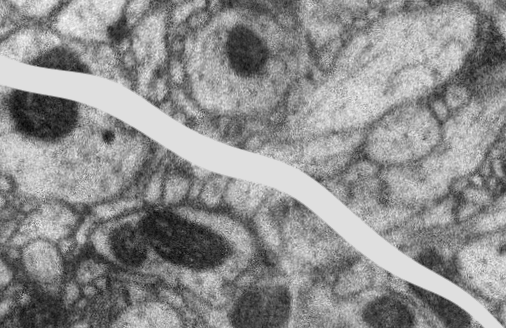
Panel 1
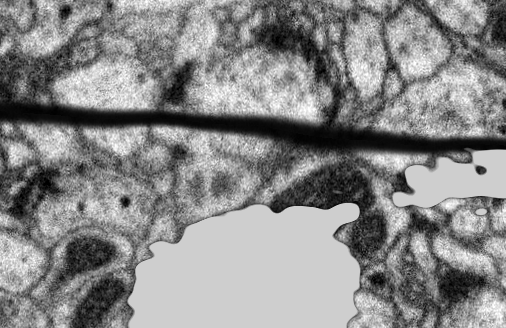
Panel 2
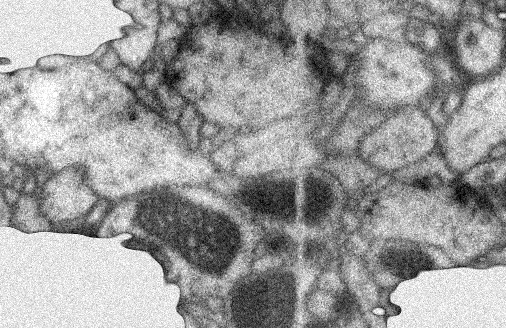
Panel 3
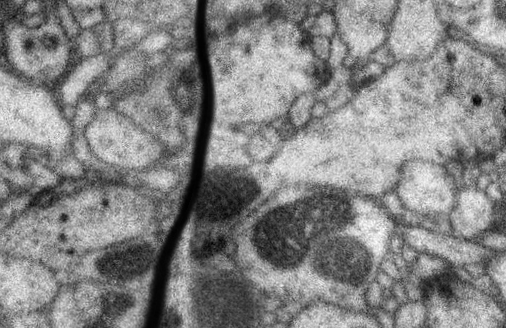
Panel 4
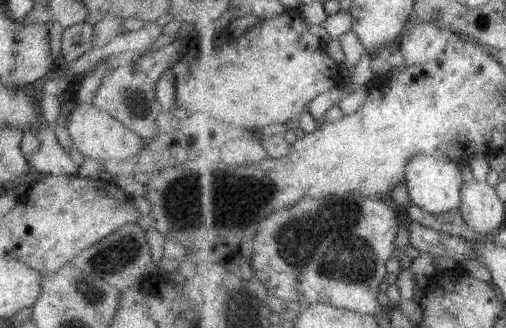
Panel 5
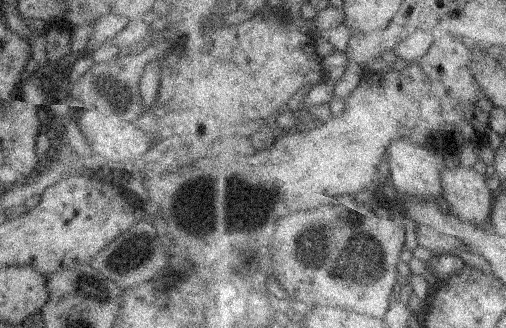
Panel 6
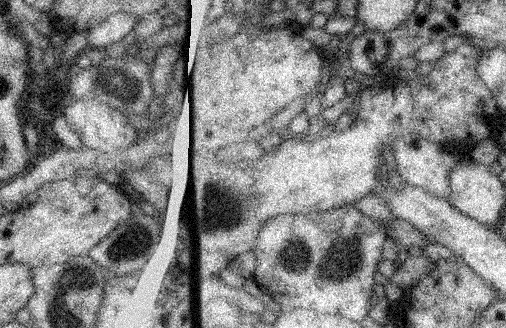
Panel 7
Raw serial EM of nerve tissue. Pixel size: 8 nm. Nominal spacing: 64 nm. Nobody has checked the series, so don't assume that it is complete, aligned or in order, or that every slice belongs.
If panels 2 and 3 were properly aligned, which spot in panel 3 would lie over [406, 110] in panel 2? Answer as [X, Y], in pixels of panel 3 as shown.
[96, 85]

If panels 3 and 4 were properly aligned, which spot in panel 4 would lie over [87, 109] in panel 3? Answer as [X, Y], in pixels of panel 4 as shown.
[409, 107]

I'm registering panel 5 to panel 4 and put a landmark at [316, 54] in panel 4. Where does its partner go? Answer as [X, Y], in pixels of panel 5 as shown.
[331, 56]

